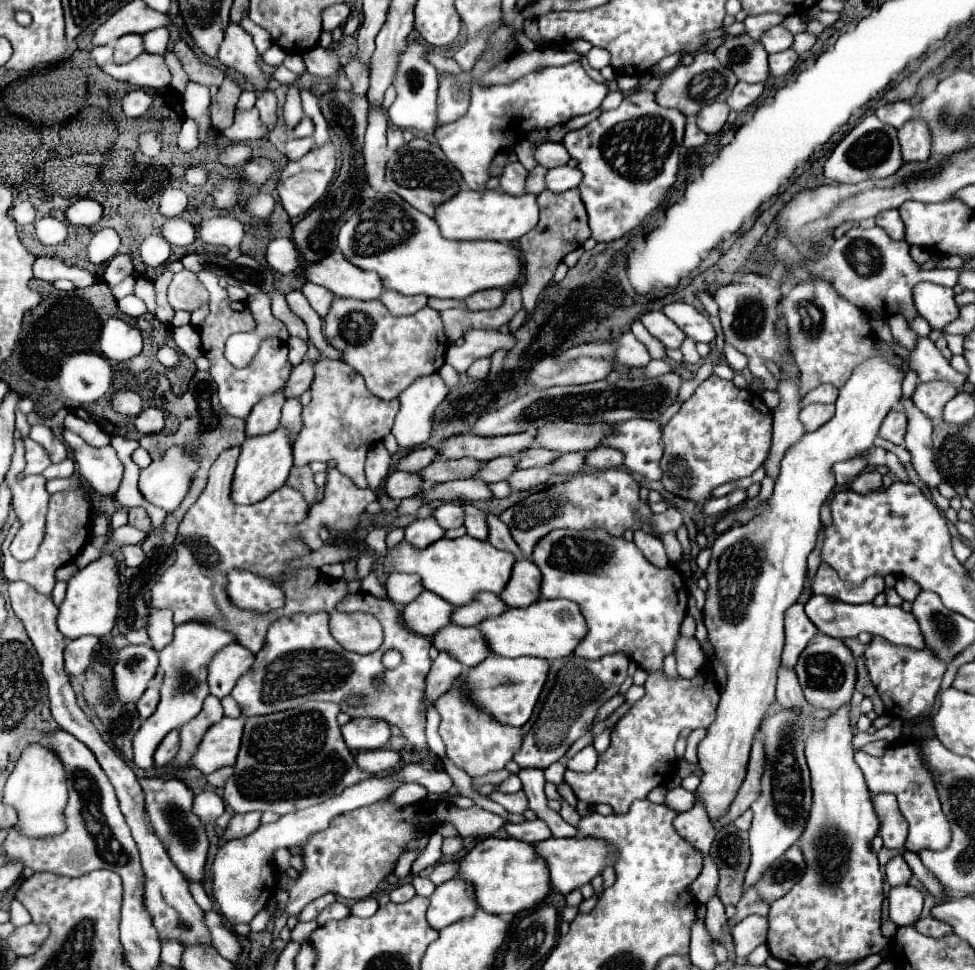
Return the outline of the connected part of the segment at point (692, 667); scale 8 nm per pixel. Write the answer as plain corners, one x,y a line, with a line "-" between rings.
680,636
674,654
678,662
678,674
682,678
694,678
700,672
700,668
704,668
706,664
706,656
696,638

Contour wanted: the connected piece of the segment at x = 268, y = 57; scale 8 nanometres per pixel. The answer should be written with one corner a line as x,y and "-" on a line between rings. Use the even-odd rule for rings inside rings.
273,44
263,55
262,60
272,66
278,66
286,57
287,52
277,44

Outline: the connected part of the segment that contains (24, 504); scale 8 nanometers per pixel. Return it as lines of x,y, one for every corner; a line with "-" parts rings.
16,440
14,446
16,446
16,450
14,450
14,456
12,456
12,466
6,474
6,482
12,490
12,506
14,506
14,512
16,512
22,526
20,526
20,530
9,549
16,559
28,560
36,555
40,544
42,544
50,494
46,492
46,478
44,476
22,476
22,470
24,470
24,442

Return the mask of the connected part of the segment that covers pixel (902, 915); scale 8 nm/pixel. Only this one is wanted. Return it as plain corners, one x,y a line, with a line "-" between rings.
910,884
894,886
888,894
890,900
890,920
894,920
898,926
902,924
914,924
920,918
924,894

